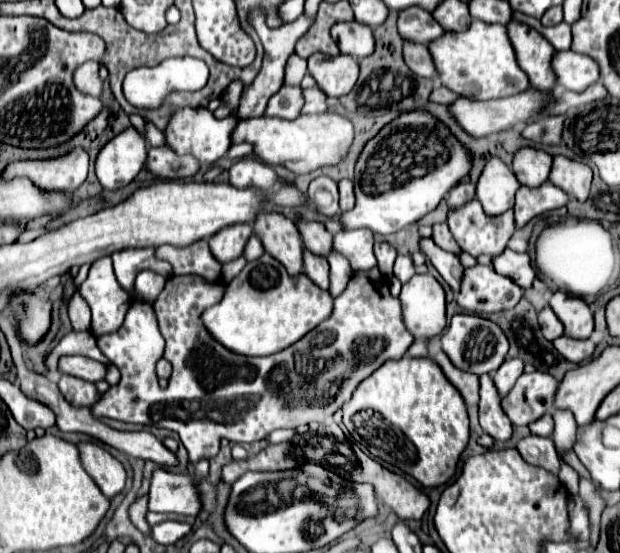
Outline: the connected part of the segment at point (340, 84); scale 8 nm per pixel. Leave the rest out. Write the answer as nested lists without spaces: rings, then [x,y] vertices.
[[[313,53],[307,59],[307,63],[309,63],[309,73],[317,81],[319,89],[323,89],[325,95],[329,95],[329,97],[341,97],[341,95],[349,93],[353,89],[353,85],[357,83],[359,65],[357,65],[355,57],[349,57],[349,55],[343,55],[343,53],[339,53],[337,57],[329,57],[329,55],[323,55],[323,53]]]

